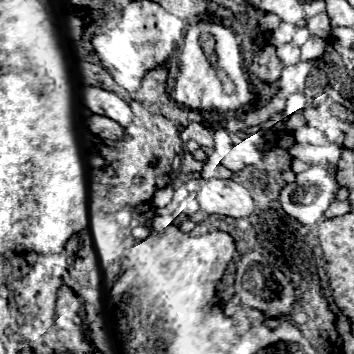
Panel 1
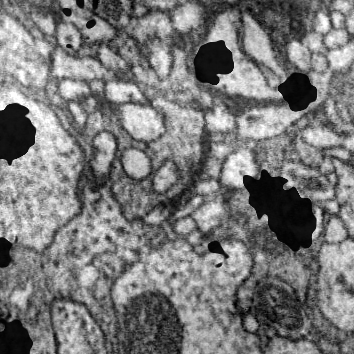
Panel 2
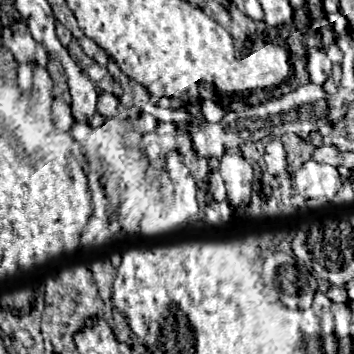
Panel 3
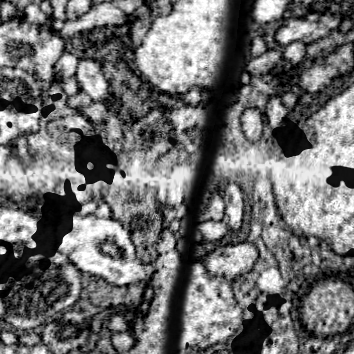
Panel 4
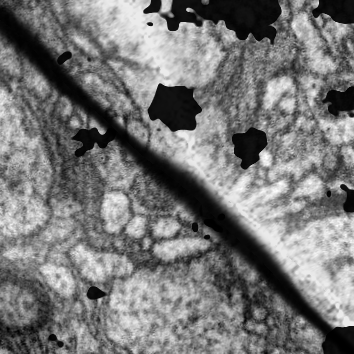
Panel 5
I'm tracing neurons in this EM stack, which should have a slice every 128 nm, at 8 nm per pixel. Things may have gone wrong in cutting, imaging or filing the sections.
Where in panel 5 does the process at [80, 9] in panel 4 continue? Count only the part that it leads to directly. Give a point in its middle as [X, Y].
[320, 62]

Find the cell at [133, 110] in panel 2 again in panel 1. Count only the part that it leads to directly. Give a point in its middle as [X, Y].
[107, 127]

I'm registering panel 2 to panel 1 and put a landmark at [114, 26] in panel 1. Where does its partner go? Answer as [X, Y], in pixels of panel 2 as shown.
[154, 21]

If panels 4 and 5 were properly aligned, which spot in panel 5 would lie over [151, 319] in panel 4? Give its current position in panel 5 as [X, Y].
[242, 303]

